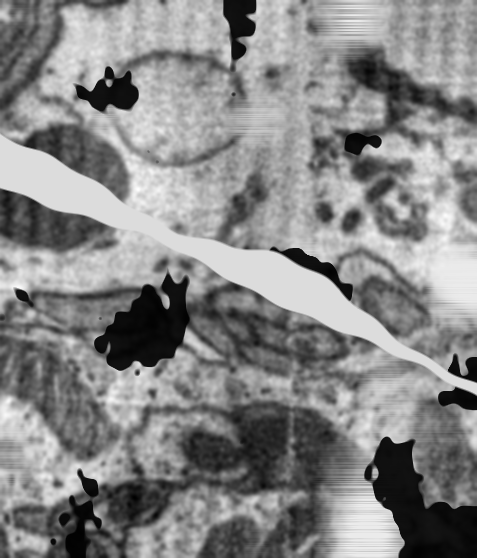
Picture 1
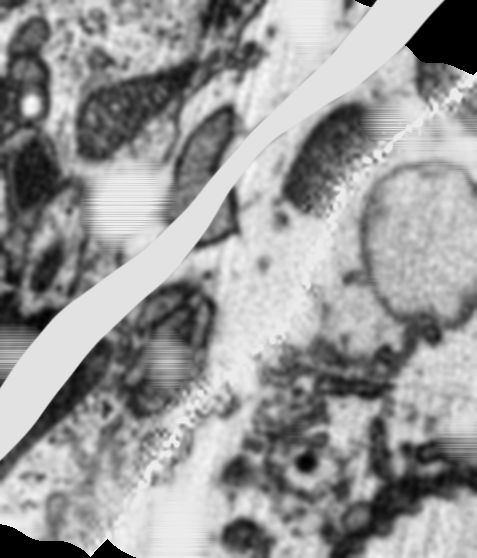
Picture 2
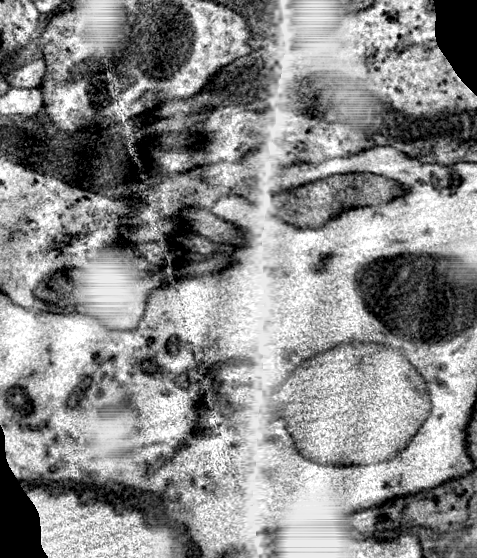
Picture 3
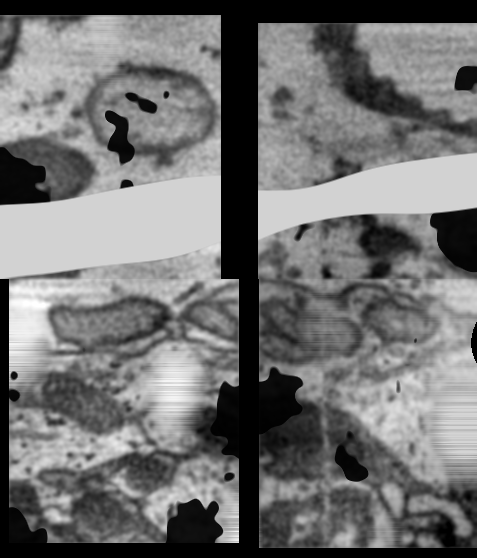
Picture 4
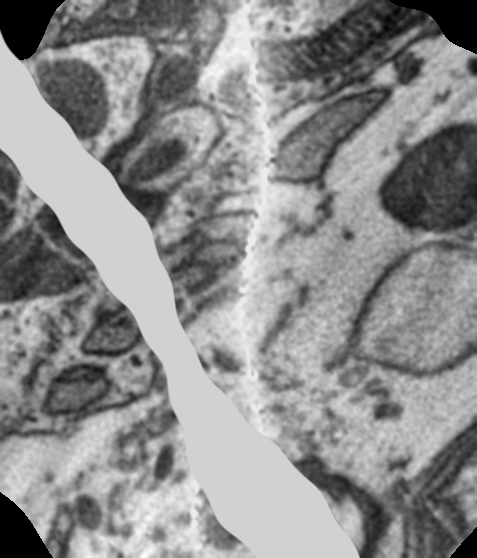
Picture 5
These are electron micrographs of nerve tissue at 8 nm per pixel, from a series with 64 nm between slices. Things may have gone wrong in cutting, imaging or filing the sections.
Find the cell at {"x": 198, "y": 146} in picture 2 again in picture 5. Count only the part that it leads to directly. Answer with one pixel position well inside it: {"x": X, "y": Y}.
{"x": 301, "y": 158}

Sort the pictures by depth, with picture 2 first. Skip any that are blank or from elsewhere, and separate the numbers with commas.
2, 3, 5, 1, 4

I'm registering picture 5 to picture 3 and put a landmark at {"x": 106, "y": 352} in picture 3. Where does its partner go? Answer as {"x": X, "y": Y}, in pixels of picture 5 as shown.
{"x": 129, "y": 429}

